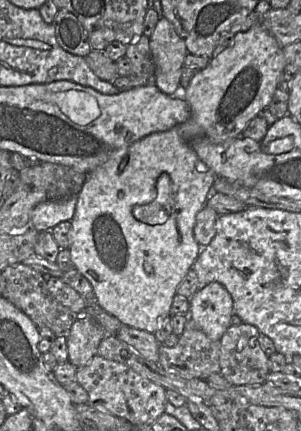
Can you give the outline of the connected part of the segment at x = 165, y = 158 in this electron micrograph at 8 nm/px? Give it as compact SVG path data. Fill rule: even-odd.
M262 23L255 24L247 31L237 33L230 43L219 53L214 55L208 65L198 71L185 91L185 100L190 106L191 115L189 119L170 130L153 133L140 142L131 146L122 147L112 154L112 156L102 165L95 168L88 177L76 196L76 208L71 222L69 232L68 251L74 267L91 283L97 302L106 312L116 317L124 326L132 327L138 330L154 333L161 326L164 319L170 314L171 305L177 288L183 281L188 271L197 259L201 246L194 238L194 225L198 212L205 206L208 197L211 194L213 184L217 178L210 168L201 161L192 147L192 141L195 139L205 139L214 143L224 142L226 140L239 137L247 124L261 111L267 109L272 97L278 87L280 78L284 72L285 56L283 47L277 40L265 29Z

